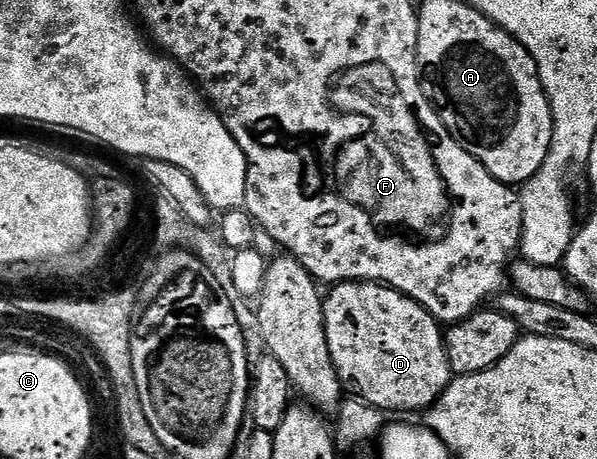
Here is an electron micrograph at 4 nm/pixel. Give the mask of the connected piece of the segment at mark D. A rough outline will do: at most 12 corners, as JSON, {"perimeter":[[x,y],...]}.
{"perimeter":[[384,284],[323,299],[343,387],[427,411],[454,375],[443,329]]}

